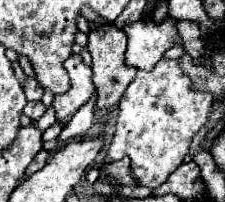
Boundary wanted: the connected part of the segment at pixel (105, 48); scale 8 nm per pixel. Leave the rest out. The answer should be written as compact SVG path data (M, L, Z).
M95 24L91 34L89 34L89 44L87 50L93 58L91 70L93 70L93 84L97 90L97 102L95 102L95 120L101 124L107 124L111 118L111 112L115 110L117 102L121 100L125 88L129 82L135 78L137 68L131 68L125 64L125 46L127 46L127 36L123 30L117 26L107 26L107 24Z

